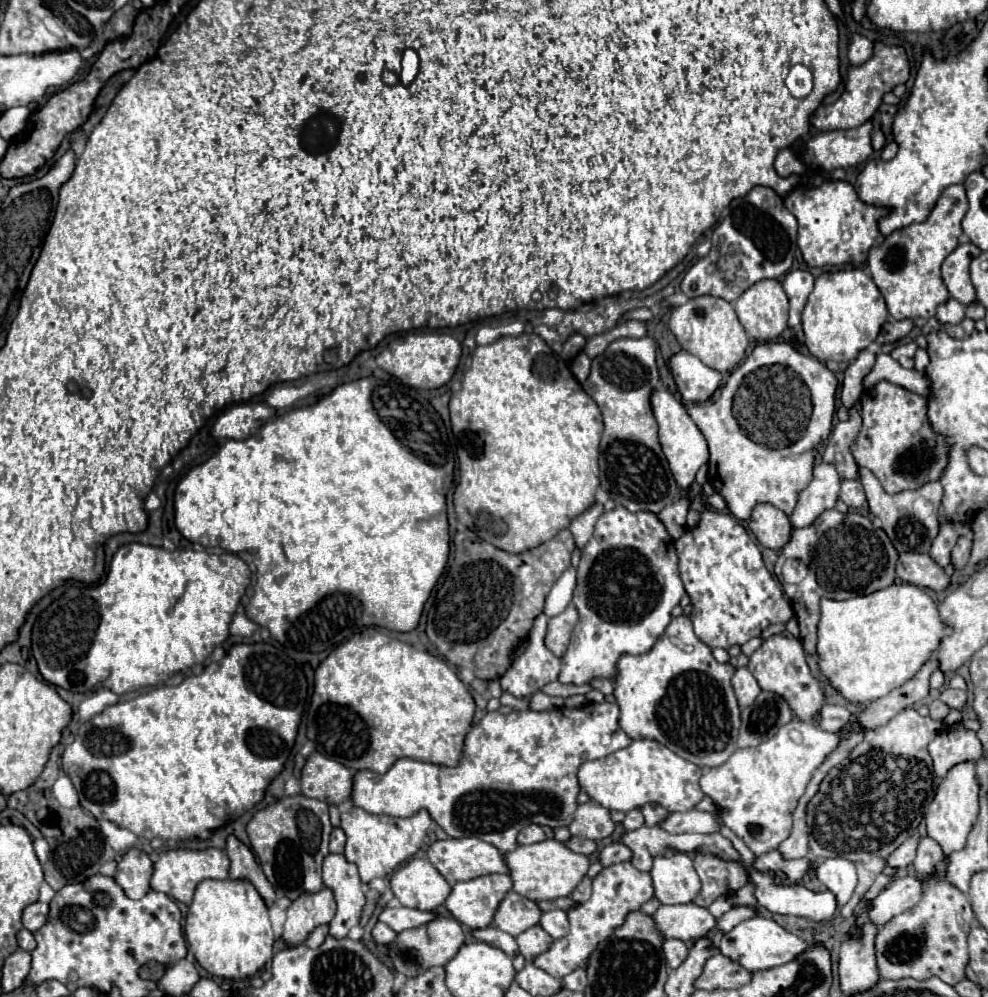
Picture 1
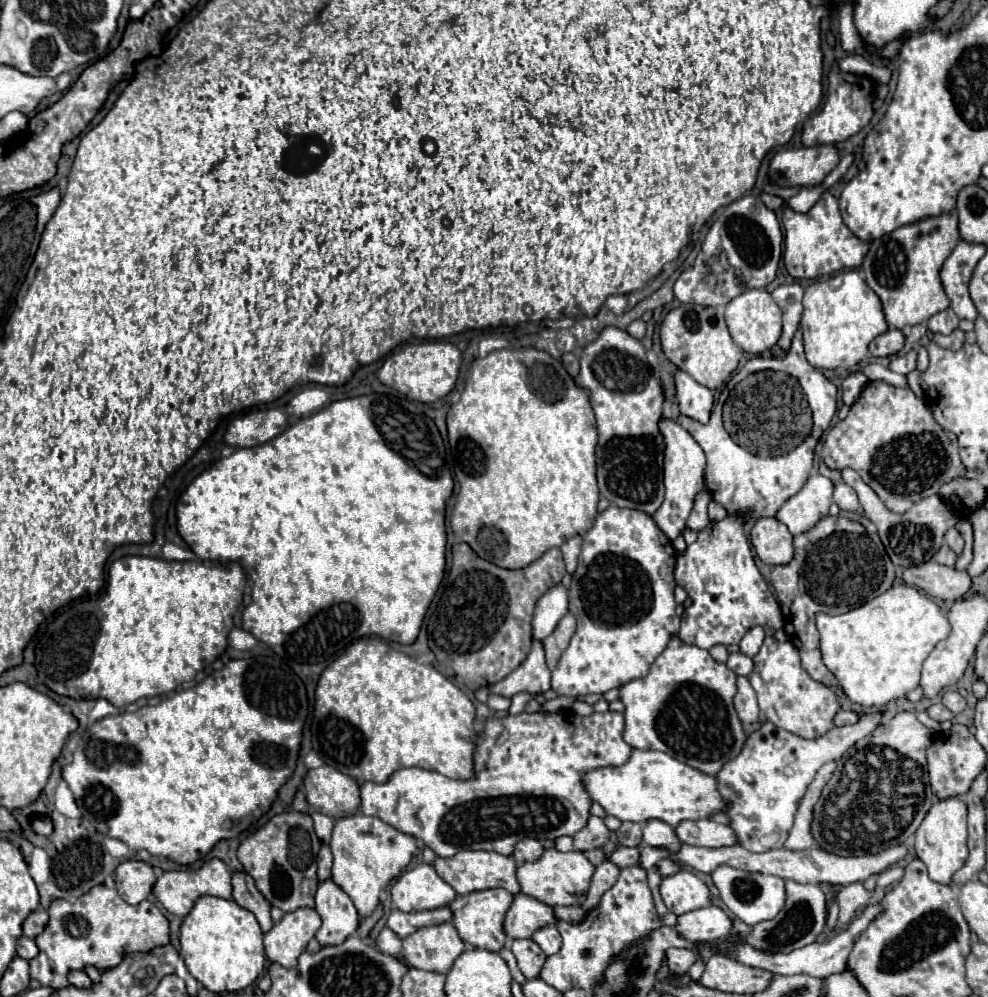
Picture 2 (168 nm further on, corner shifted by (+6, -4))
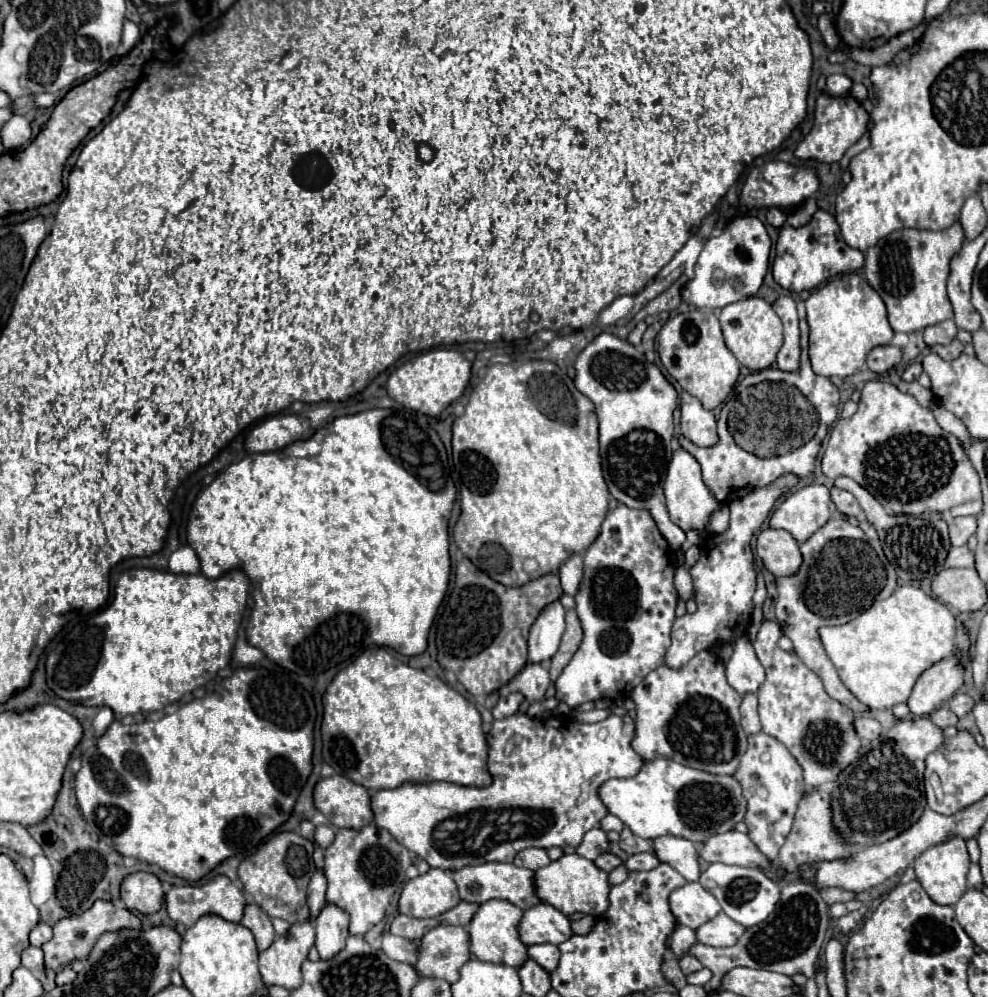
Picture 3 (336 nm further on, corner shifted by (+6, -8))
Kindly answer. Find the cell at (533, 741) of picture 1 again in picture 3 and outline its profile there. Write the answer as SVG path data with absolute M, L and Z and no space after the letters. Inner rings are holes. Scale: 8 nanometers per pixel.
M516 713L512 717L494 721L492 731L488 733L488 769L494 779L490 787L480 789L434 781L422 785L404 783L396 789L378 791L372 795L374 823L388 829L400 845L428 861L430 867L444 871L458 871L468 865L482 865L490 861L512 863L516 853L528 847L578 847L584 833L592 827L600 827L602 817L608 815L606 805L598 797L600 785L614 777L634 777L642 769L644 759L632 749L632 739L634 721L628 715L610 715L600 723L586 725L572 717L564 717L564 721L558 717L542 721L530 719L526 713Z

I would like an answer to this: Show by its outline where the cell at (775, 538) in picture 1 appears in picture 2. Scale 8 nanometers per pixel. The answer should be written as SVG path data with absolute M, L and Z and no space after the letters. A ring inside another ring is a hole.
M776 517L758 519L750 531L750 541L756 555L768 565L784 565L794 555L792 535Z

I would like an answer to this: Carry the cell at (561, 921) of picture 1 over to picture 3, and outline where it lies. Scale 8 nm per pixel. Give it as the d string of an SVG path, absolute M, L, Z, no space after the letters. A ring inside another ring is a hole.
M542 943L542 945L530 945L528 947L528 955L530 959L534 959L544 971L552 973L558 967L558 959L560 959L560 951L556 945L550 943Z

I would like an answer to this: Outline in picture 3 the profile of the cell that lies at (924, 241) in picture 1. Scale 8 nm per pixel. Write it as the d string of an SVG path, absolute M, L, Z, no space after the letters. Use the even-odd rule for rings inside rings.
M954 223L942 231L898 229L866 251L864 275L886 303L888 321L896 333L920 331L954 317L946 295L946 279L950 273L950 259L960 251L962 243L962 225Z

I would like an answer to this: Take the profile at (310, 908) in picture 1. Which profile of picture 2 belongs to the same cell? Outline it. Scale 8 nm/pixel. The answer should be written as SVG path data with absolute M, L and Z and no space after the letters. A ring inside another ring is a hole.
M300 907L292 913L284 913L280 923L264 935L266 957L284 967L296 967L298 955L306 949L320 925L322 919L312 907Z

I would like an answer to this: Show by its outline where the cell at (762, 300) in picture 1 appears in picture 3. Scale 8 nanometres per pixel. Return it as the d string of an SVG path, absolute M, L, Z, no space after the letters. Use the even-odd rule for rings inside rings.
M746 297L742 301L730 303L720 311L720 325L724 333L726 347L734 357L750 371L762 371L774 365L776 353L782 347L782 323L774 309L760 297Z

